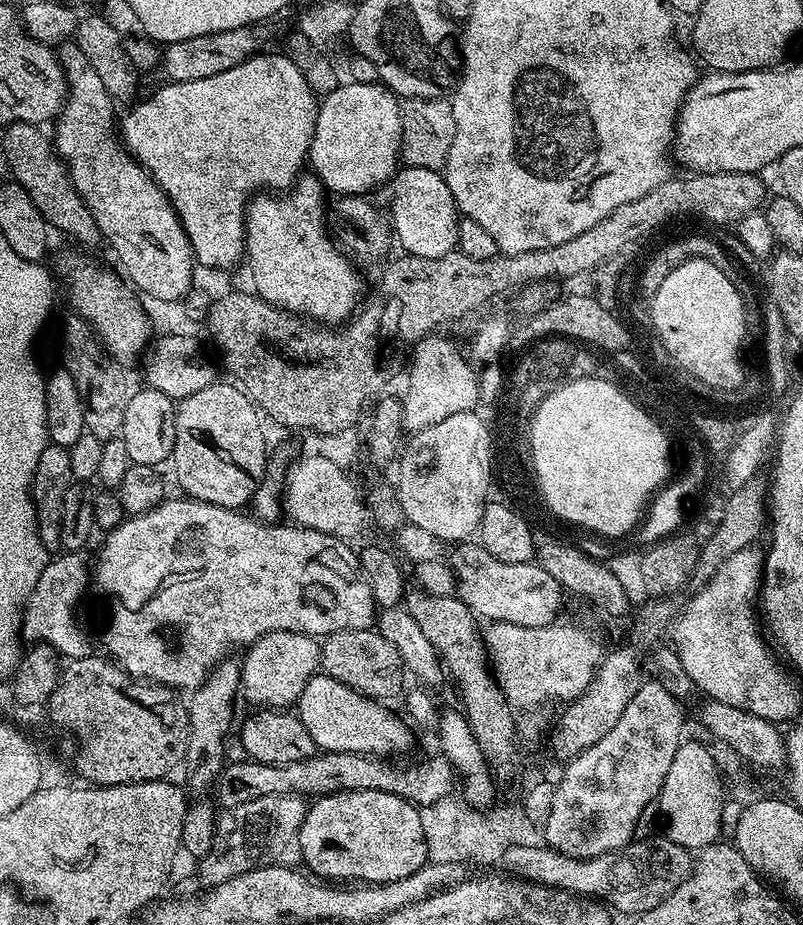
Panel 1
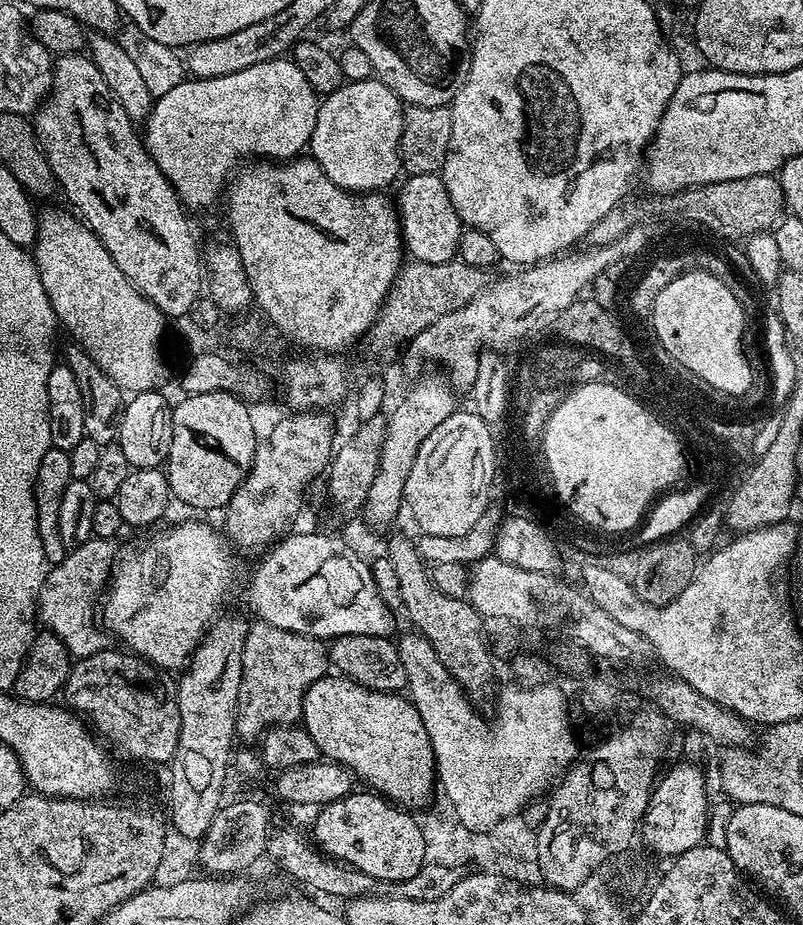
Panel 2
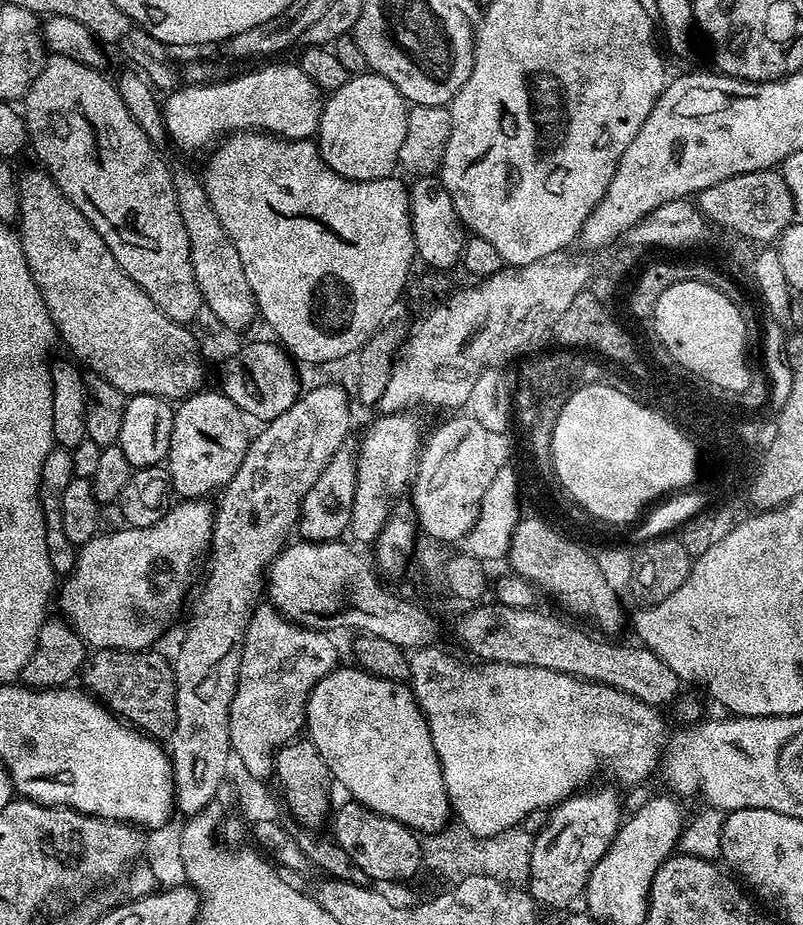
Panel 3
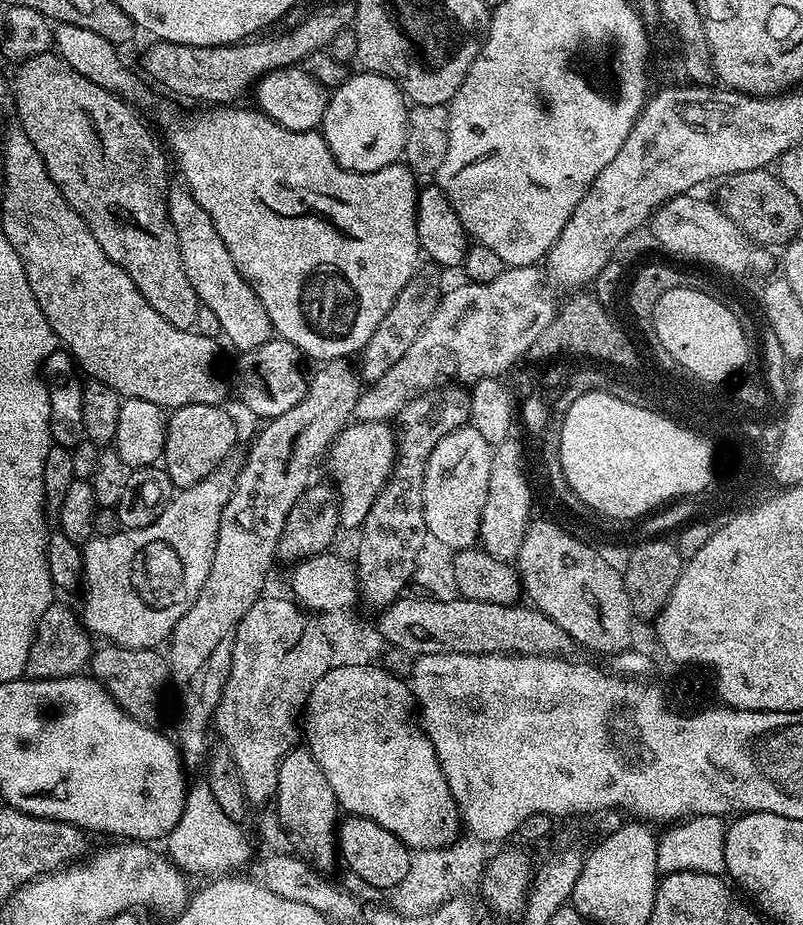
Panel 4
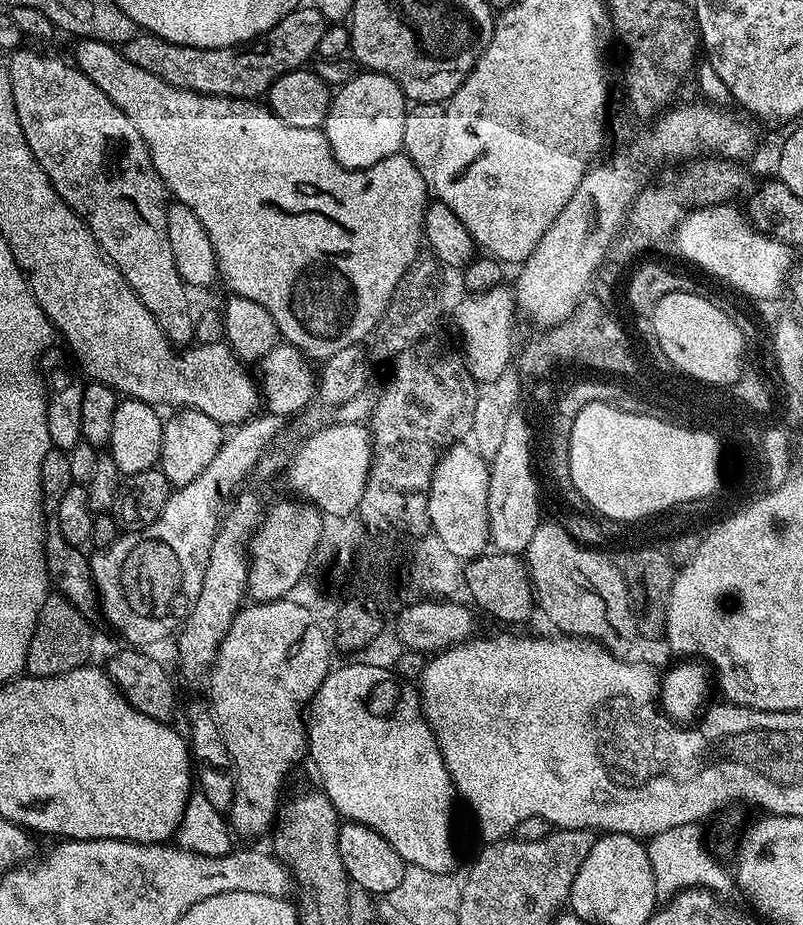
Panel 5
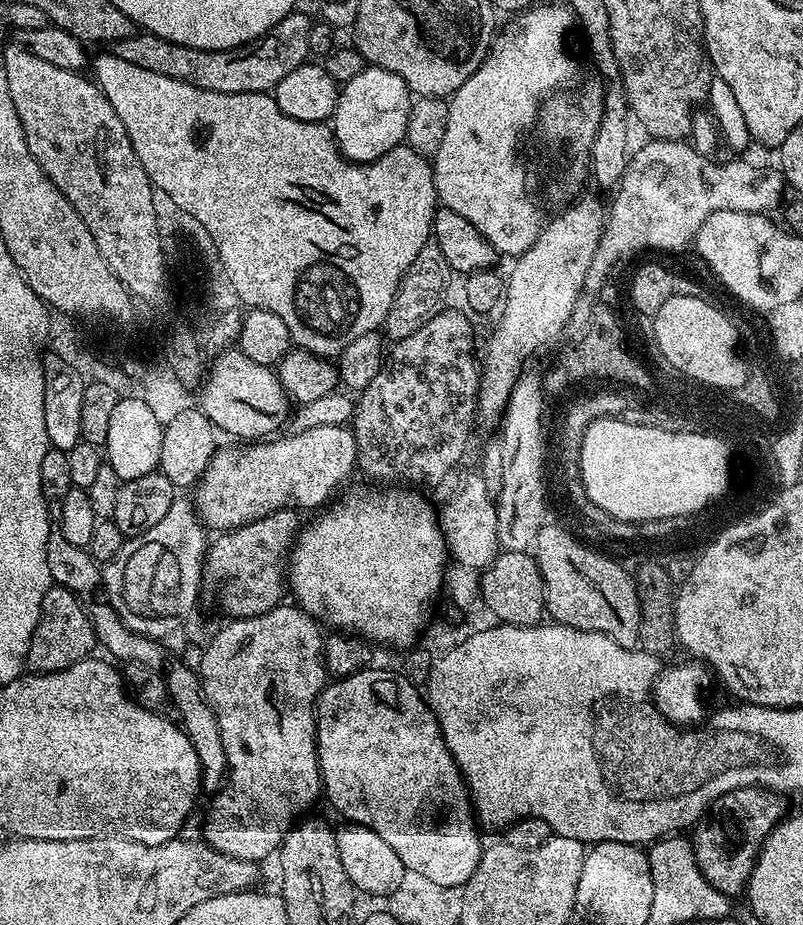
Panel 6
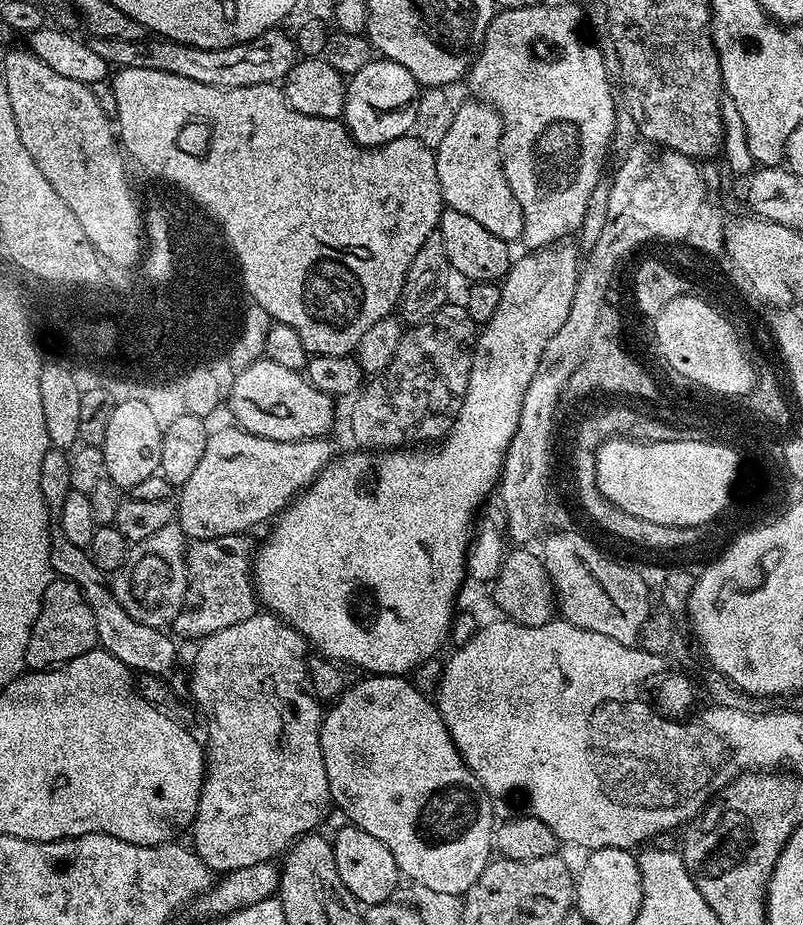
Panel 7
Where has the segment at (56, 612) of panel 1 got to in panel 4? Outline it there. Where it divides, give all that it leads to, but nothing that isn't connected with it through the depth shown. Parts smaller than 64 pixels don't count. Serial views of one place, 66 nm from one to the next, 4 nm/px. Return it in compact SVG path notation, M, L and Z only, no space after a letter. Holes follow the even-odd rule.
M229 458L218 465L202 482L198 482L189 488L179 489L168 501L168 505L162 510L160 517L150 526L125 528L112 537L96 536L83 545L84 575L82 577L82 589L84 588L84 612L82 608L82 619L85 628L93 637L99 638L101 636L101 641L117 644L120 648L155 649L159 649L171 637L174 626L178 626L178 618L182 618L182 614L186 614L186 610L190 610L190 606L194 606L194 602L202 590L202 585L206 583L206 577L210 574L210 562L214 562L214 546L216 545L216 535L222 518L222 510L226 506L226 502L230 502L230 494L236 485L236 475L240 473L240 466L241 461L239 459Z

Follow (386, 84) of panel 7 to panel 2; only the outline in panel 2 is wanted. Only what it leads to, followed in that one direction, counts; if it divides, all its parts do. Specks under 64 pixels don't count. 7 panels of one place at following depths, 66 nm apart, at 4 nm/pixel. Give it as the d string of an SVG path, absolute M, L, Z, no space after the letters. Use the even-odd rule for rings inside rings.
M373 78L363 80L362 82L345 82L337 92L332 92L320 100L320 109L318 110L318 118L314 122L314 134L312 135L310 145L312 159L318 162L318 166L322 166L322 170L326 170L326 178L330 178L330 182L334 182L339 188L345 188L348 192L367 194L370 192L380 192L384 190L387 184L394 183L393 185L395 185L397 183L396 175L401 175L402 172L400 166L400 135L402 134L402 126L404 125L404 110L405 105L381 80Z

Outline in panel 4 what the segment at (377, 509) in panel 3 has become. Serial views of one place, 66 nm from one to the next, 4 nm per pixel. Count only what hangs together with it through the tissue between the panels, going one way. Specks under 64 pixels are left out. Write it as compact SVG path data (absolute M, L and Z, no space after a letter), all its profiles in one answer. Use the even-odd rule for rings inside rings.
M352 422L337 434L326 453L326 465L332 471L330 477L340 498L340 523L345 529L359 529L374 498L384 489L396 464L396 433L385 422Z

